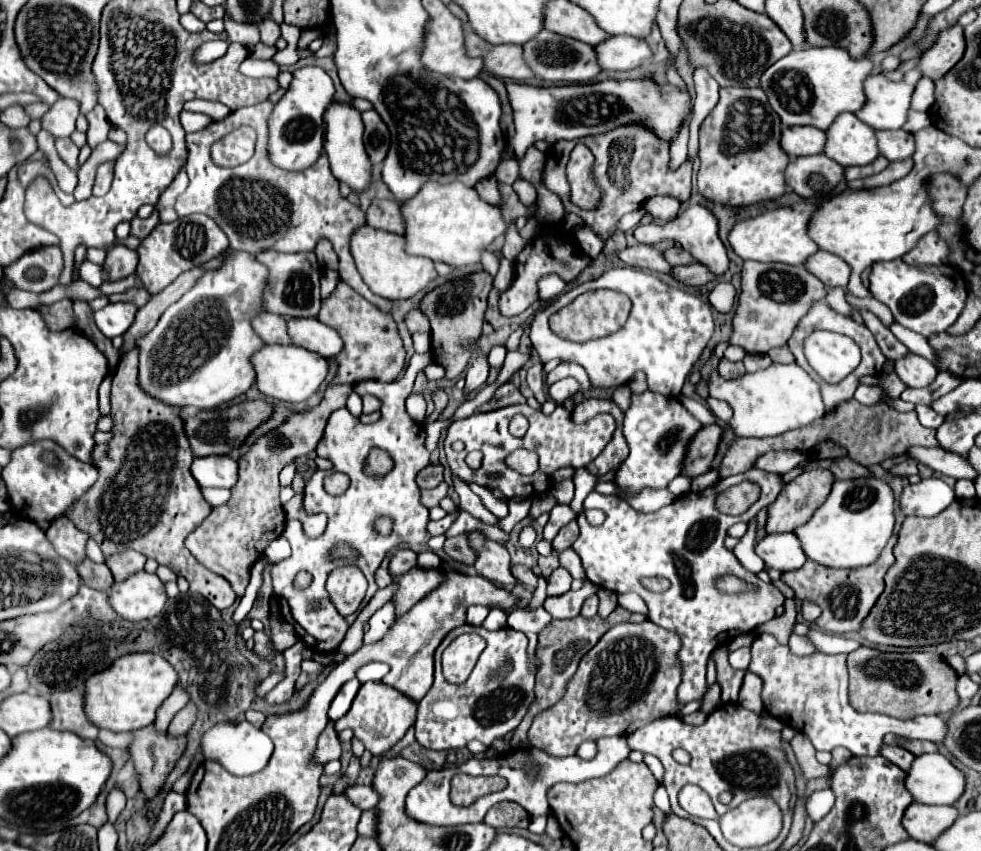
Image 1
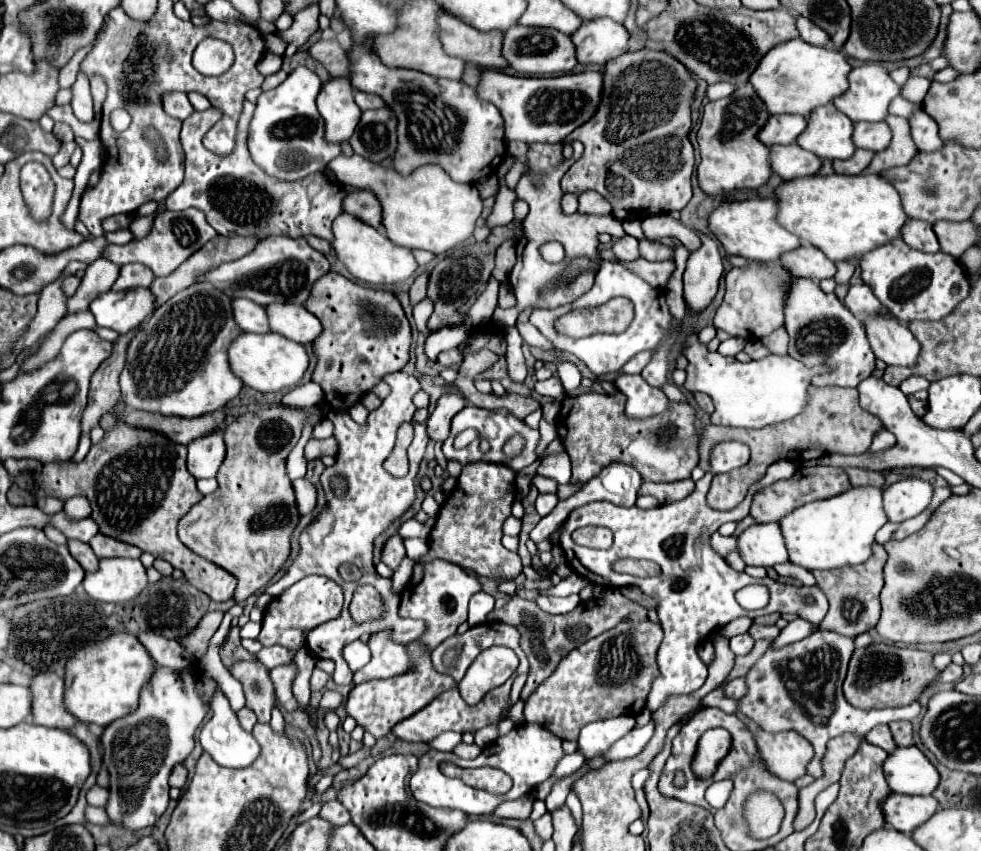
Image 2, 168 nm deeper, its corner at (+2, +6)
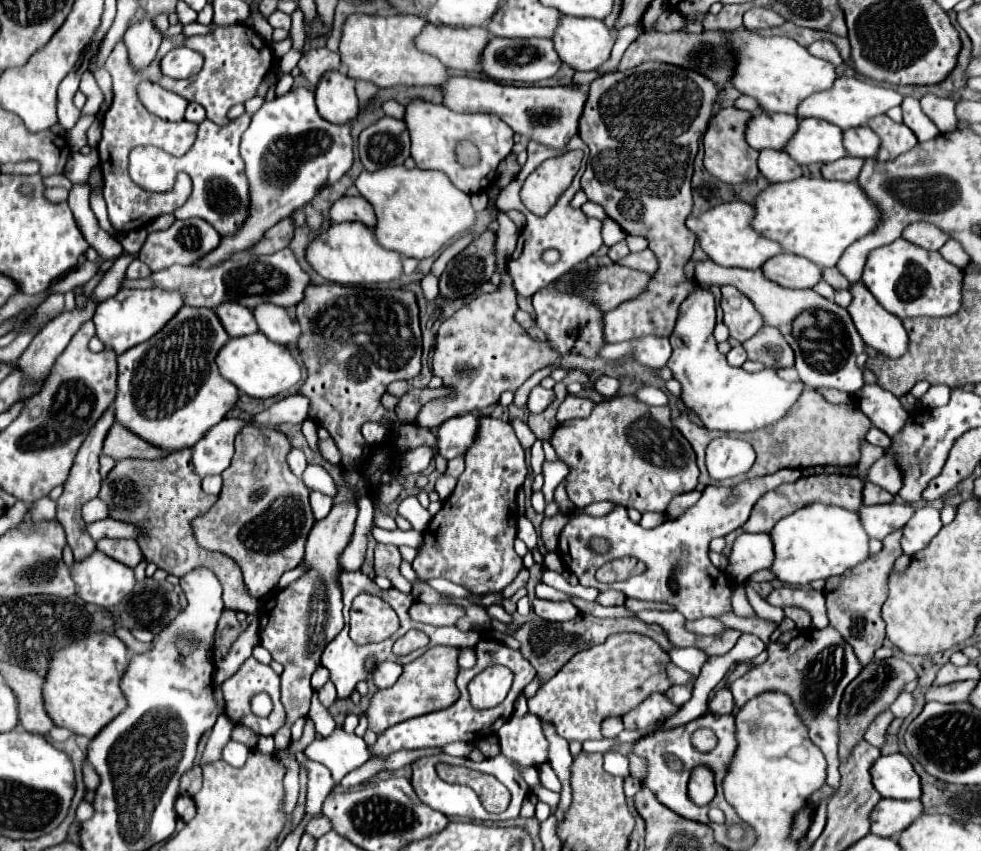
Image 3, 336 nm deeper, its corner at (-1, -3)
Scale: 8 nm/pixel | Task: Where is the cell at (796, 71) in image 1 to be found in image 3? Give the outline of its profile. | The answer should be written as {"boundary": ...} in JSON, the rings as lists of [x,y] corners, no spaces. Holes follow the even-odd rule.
{"boundary":[[[739,27],[727,31],[729,47],[737,53],[737,73],[733,73],[733,87],[743,95],[751,95],[759,99],[761,109],[779,111],[779,113],[795,113],[797,105],[823,89],[829,89],[835,81],[835,67],[829,61],[813,57],[807,47],[799,45],[789,37],[761,37],[759,33]]]}

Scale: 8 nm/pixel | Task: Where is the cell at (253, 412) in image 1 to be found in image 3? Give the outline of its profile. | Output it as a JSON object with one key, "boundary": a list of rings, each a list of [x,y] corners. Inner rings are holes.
{"boundary":[[[115,423],[105,437],[103,455],[111,457],[113,461],[121,461],[125,457],[159,459],[159,457],[165,457],[167,453],[161,453],[157,447],[145,443],[141,437],[135,437],[131,431],[123,429],[123,425]]]}

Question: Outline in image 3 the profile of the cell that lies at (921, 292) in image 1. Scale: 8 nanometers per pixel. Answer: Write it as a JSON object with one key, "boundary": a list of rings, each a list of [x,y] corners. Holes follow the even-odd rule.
{"boundary":[[[903,237],[869,253],[861,281],[875,295],[875,299],[899,319],[921,315],[947,317],[957,313],[961,307],[963,271],[945,261],[937,251],[921,249]]]}

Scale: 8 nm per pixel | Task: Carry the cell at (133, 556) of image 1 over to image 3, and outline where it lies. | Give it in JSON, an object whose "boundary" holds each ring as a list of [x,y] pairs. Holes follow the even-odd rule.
{"boundary":[[[101,539],[97,541],[97,549],[131,569],[137,567],[137,563],[143,559],[143,553],[133,539]]]}

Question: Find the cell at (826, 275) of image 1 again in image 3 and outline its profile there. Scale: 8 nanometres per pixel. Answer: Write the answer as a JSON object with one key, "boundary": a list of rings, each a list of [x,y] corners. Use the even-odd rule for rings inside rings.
{"boundary":[[[779,253],[777,257],[771,257],[765,261],[761,271],[765,277],[769,277],[769,281],[773,279],[773,283],[791,289],[809,289],[821,281],[821,269],[815,263],[791,253]]]}

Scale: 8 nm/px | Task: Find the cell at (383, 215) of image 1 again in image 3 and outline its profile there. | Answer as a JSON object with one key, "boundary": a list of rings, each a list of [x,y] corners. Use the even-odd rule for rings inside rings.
{"boundary":[[[341,197],[329,209],[329,217],[333,223],[341,221],[361,221],[367,227],[375,227],[375,211],[369,201],[363,197]]]}

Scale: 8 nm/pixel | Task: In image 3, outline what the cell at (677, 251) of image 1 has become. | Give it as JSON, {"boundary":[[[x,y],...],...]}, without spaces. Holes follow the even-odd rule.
{"boundary":[[[649,249],[641,251],[641,253],[631,253],[631,255],[623,257],[621,261],[617,261],[617,265],[631,267],[631,269],[637,269],[637,271],[643,271],[649,275],[653,275],[657,271],[657,259]]]}

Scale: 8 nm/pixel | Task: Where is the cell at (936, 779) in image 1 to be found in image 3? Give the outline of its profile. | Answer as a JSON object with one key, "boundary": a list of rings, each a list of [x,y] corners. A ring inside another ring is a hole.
{"boundary":[[[901,753],[881,755],[873,763],[873,769],[869,773],[873,787],[881,793],[881,797],[891,797],[891,799],[921,797],[919,775],[913,771],[911,761]]]}

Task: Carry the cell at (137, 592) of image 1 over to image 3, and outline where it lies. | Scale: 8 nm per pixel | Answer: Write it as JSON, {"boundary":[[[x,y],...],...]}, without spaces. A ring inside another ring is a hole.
{"boundary":[[[99,549],[71,567],[75,593],[93,605],[113,607],[133,591],[133,569],[117,563]]]}

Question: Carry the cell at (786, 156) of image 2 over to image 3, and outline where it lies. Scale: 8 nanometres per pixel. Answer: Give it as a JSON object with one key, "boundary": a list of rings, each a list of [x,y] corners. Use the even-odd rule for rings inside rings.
{"boundary":[[[775,149],[759,151],[757,167],[759,173],[769,183],[783,183],[801,177],[801,167],[785,151],[775,151]]]}

